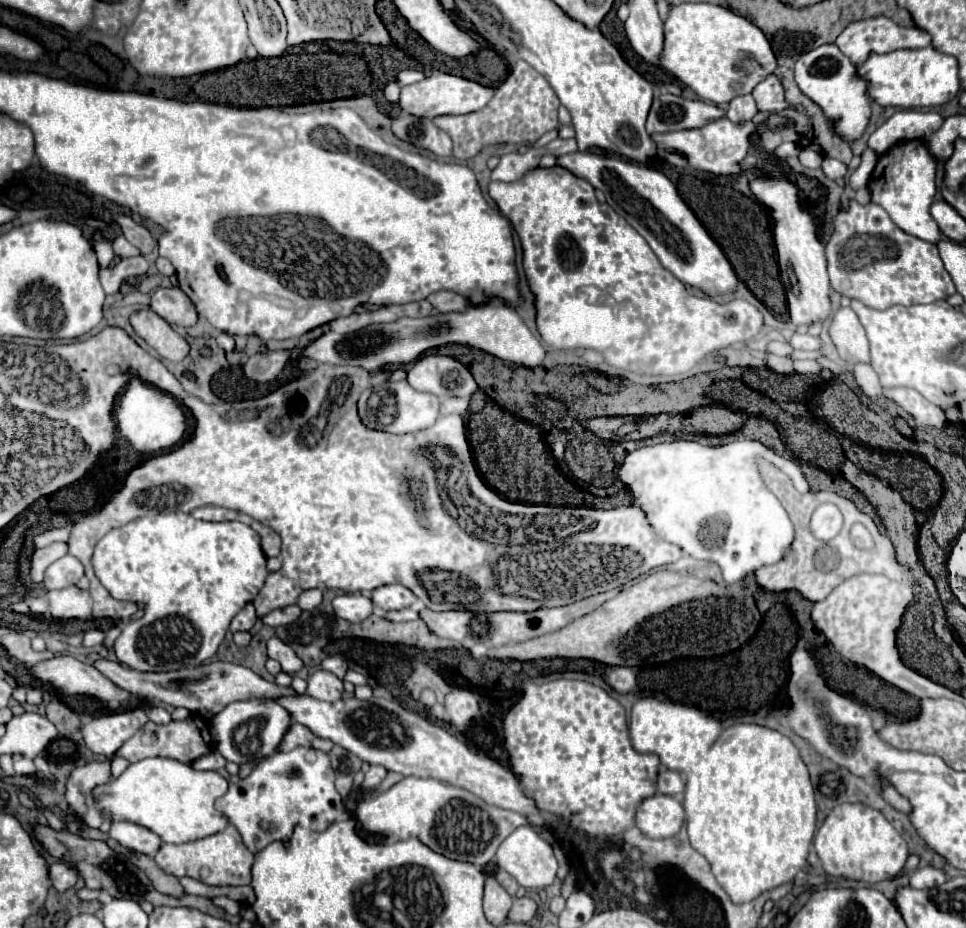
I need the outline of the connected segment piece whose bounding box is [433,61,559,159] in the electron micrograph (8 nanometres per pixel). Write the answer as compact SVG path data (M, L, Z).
M517 61L513 67L513 73L495 91L495 97L487 103L487 107L469 115L435 117L433 123L451 135L453 155L457 159L471 159L483 147L489 147L489 145L499 145L499 143L533 145L543 133L559 127L557 107L559 107L559 99L555 91L551 89L551 85L547 83L547 79L525 61Z

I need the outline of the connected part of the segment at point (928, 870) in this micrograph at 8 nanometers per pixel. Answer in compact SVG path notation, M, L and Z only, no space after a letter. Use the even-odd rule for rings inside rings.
M919 867L911 873L911 881L909 885L915 887L915 889L929 889L929 887L935 887L935 885L941 885L947 881L947 875L943 869L937 869L937 867Z

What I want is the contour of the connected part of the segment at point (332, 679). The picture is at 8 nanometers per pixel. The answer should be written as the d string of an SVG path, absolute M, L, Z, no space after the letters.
M319 669L313 675L309 675L307 683L309 683L307 695L321 699L321 701L337 701L337 699L341 699L341 695L345 691L343 681L335 673L325 671L325 669Z

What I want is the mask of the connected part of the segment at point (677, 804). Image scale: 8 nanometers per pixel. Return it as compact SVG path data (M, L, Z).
M661 793L647 797L637 809L637 827L651 839L673 837L675 833L679 833L683 821L683 803Z

